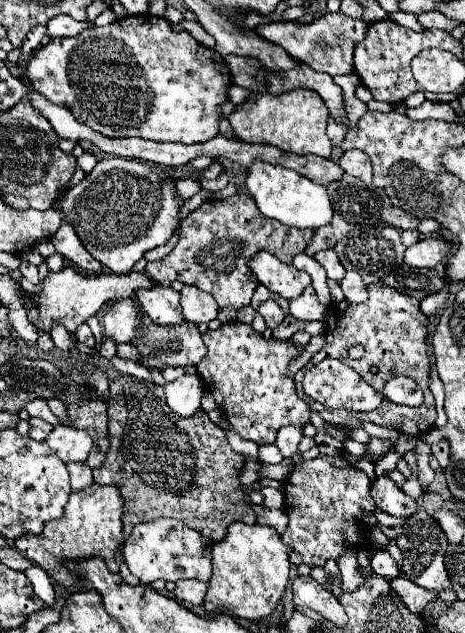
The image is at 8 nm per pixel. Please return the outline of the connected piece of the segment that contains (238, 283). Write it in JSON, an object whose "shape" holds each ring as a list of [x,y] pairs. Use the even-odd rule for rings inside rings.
{"shape":[[[237,193],[229,199],[209,199],[199,209],[195,209],[181,223],[181,237],[175,249],[161,261],[147,263],[147,273],[155,285],[171,285],[175,279],[183,285],[195,285],[201,291],[211,293],[219,307],[241,309],[251,301],[257,285],[249,285],[249,259],[259,249],[279,255],[281,261],[291,263],[291,259],[305,251],[309,243],[309,231],[287,227],[275,223],[275,219],[263,219],[255,201],[247,193]]]}

